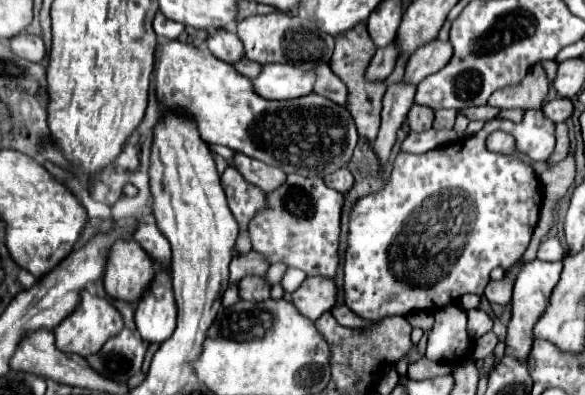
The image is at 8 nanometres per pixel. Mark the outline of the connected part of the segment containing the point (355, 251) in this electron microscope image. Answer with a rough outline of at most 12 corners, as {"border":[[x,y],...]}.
{"border":[[493,118],[399,152],[355,204],[345,304],[367,320],[481,296],[539,220],[555,122]]}

